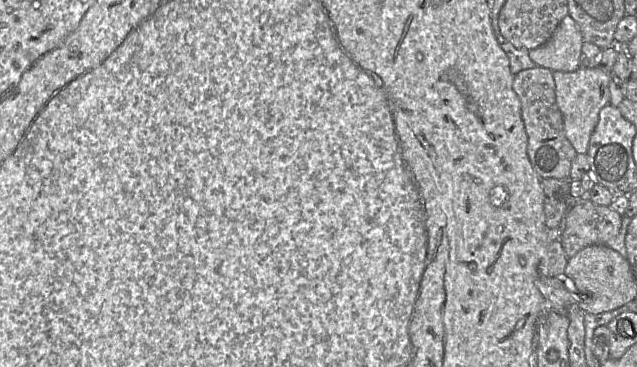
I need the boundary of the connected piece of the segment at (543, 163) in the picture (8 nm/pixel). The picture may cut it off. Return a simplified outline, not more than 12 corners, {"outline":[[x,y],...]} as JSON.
{"outline":[[553,72],[514,75],[542,179],[571,179],[577,152],[564,132]]}

